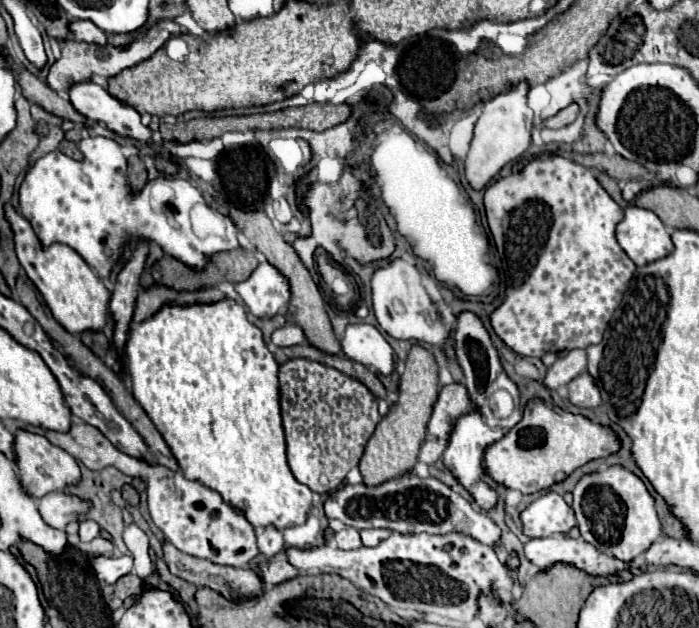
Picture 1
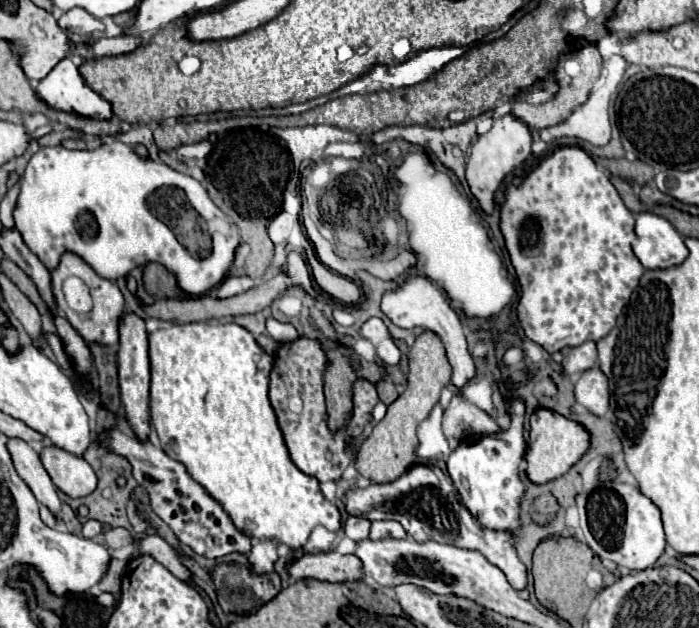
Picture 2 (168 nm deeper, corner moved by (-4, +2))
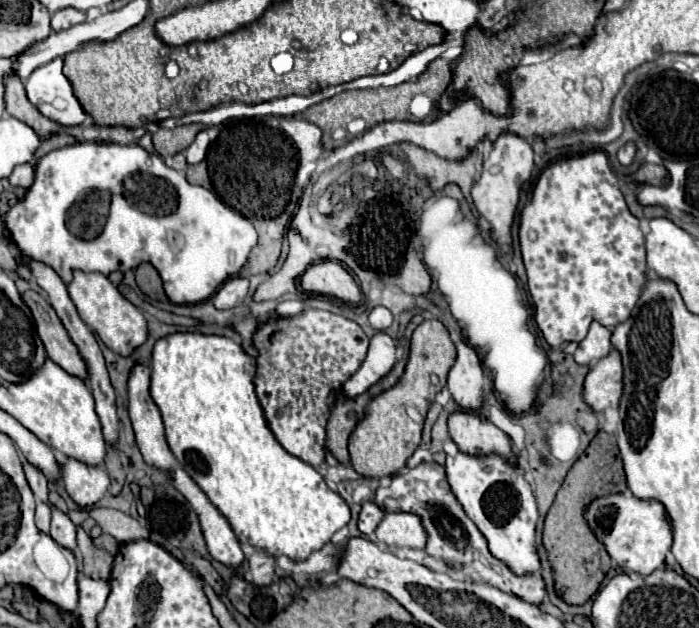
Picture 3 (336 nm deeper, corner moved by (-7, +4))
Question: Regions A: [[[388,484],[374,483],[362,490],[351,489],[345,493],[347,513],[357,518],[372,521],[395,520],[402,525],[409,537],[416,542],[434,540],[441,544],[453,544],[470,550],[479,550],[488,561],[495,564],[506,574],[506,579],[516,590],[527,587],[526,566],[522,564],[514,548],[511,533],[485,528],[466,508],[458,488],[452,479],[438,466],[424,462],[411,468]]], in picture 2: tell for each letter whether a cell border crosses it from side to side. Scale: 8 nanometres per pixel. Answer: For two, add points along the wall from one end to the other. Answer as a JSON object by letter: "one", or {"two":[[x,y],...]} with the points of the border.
{"A":"one"}

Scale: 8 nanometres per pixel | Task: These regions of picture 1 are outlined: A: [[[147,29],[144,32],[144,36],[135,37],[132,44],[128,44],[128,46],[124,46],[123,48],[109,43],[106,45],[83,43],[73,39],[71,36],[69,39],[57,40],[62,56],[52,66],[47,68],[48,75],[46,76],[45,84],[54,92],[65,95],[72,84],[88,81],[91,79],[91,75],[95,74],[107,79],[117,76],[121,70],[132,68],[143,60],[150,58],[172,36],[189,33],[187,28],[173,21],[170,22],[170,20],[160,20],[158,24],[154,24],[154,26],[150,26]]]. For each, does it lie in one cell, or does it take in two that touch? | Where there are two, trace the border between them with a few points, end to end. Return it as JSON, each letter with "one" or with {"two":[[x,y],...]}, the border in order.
{"A":"one"}

